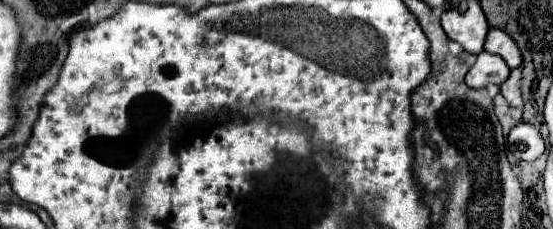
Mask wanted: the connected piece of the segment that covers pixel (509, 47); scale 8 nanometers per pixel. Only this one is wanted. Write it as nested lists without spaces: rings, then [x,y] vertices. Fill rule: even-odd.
[[[490,29],[486,43],[484,43],[484,49],[494,55],[500,55],[508,63],[510,69],[514,69],[522,63],[522,55],[520,55],[516,43],[500,29]]]

